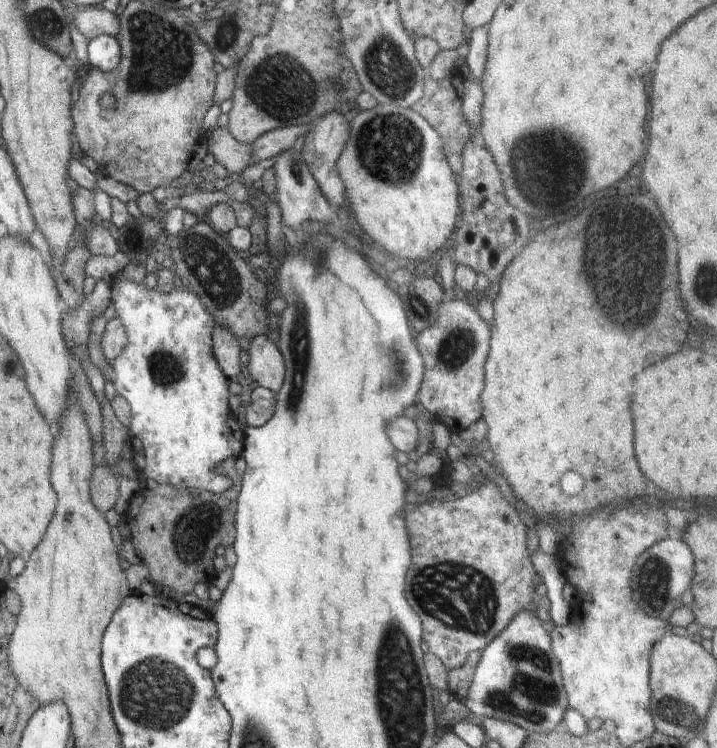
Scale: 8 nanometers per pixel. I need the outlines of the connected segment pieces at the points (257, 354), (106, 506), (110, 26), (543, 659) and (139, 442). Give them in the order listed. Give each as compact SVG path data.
M266 333L256 334L250 339L244 359L253 385L264 386L273 393L282 386L286 362L278 352L276 343L269 340Z
M96 465L90 479L90 498L102 514L112 510L118 500L118 480L115 468Z
M85 7L84 10L76 10L71 14L72 25L78 32L92 40L96 36L112 36L117 38L119 28L118 16L102 7Z
M530 609L518 612L512 622L491 640L481 652L474 669L474 676L464 704L472 715L495 718L511 722L526 732L552 732L561 727L566 710L569 708L560 663L552 652L551 636L542 627L542 621Z
M122 272L118 274L118 278L114 280L114 284L111 284L111 296L112 296L112 306L116 308L116 315L124 328L126 328L126 336L128 336L128 344L126 348L116 356L115 360L112 362L114 368L114 386L118 395L122 396L128 401L130 406L130 426L128 430L128 446L130 447L129 452L132 455L132 460L137 468L140 468L140 473L143 478L154 478L159 484L168 484L178 489L194 489L208 491L209 493L222 494L226 488L232 486L232 478L230 476L224 476L221 474L216 474L216 466L226 460L228 457L238 457L240 456L243 446L245 432L244 428L238 423L238 419L231 412L228 406L228 398L230 398L230 392L228 392L229 379L227 375L222 372L220 365L217 363L216 357L213 351L212 342L212 332L214 332L215 320L214 316L204 308L204 304L200 302L200 298L194 294L191 290L179 290L174 288L169 292L162 292L161 290L146 288L144 286L144 281L140 284L134 284L130 280L126 280L122 276Z

